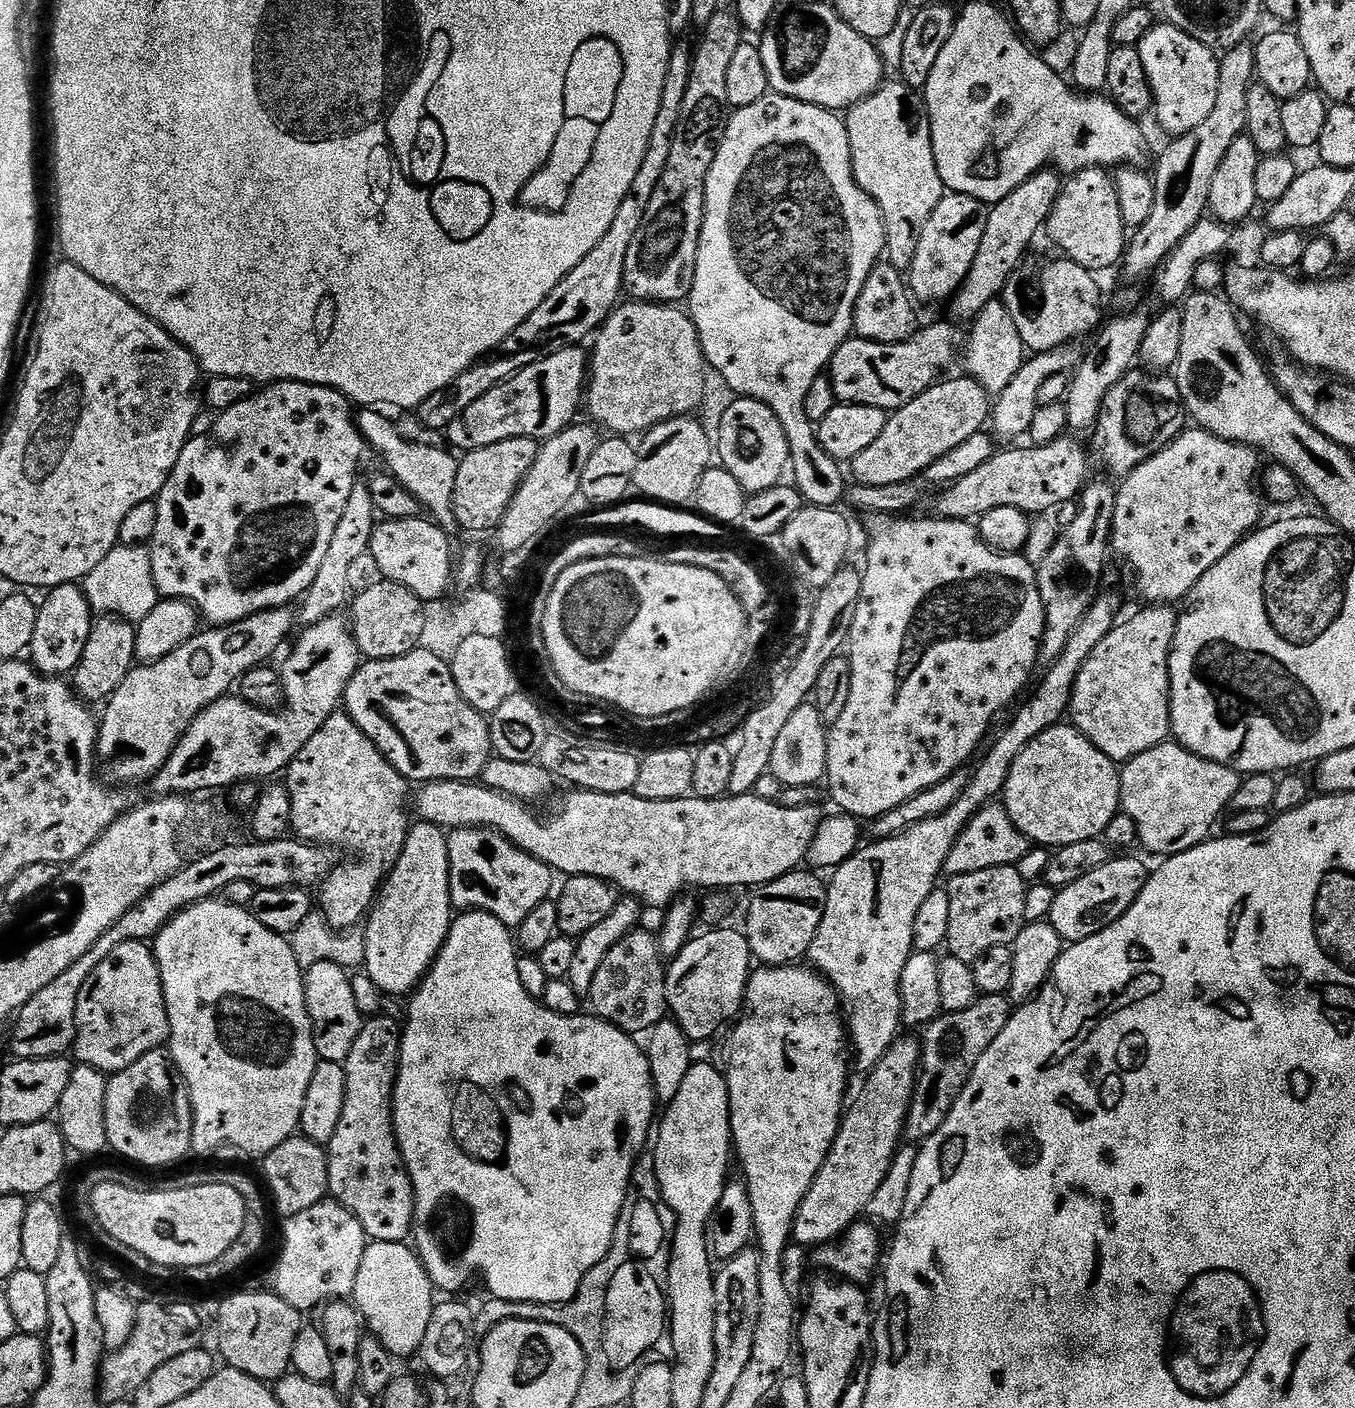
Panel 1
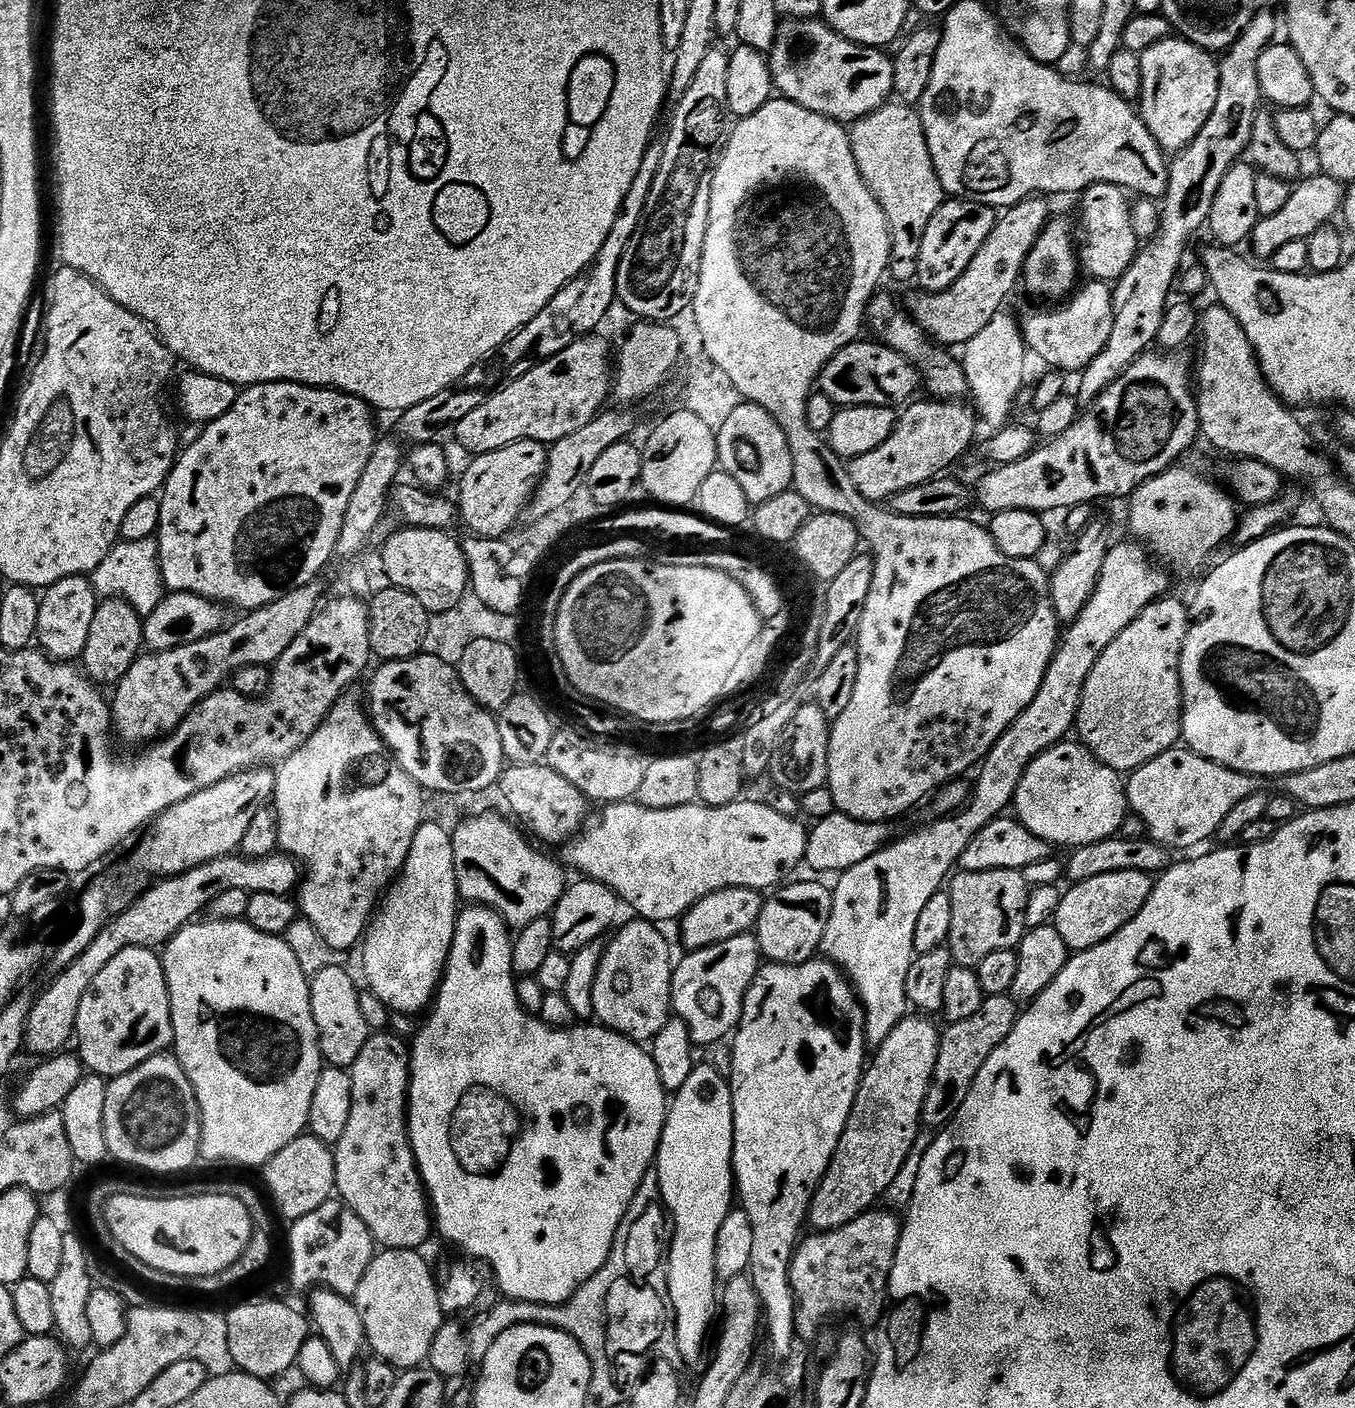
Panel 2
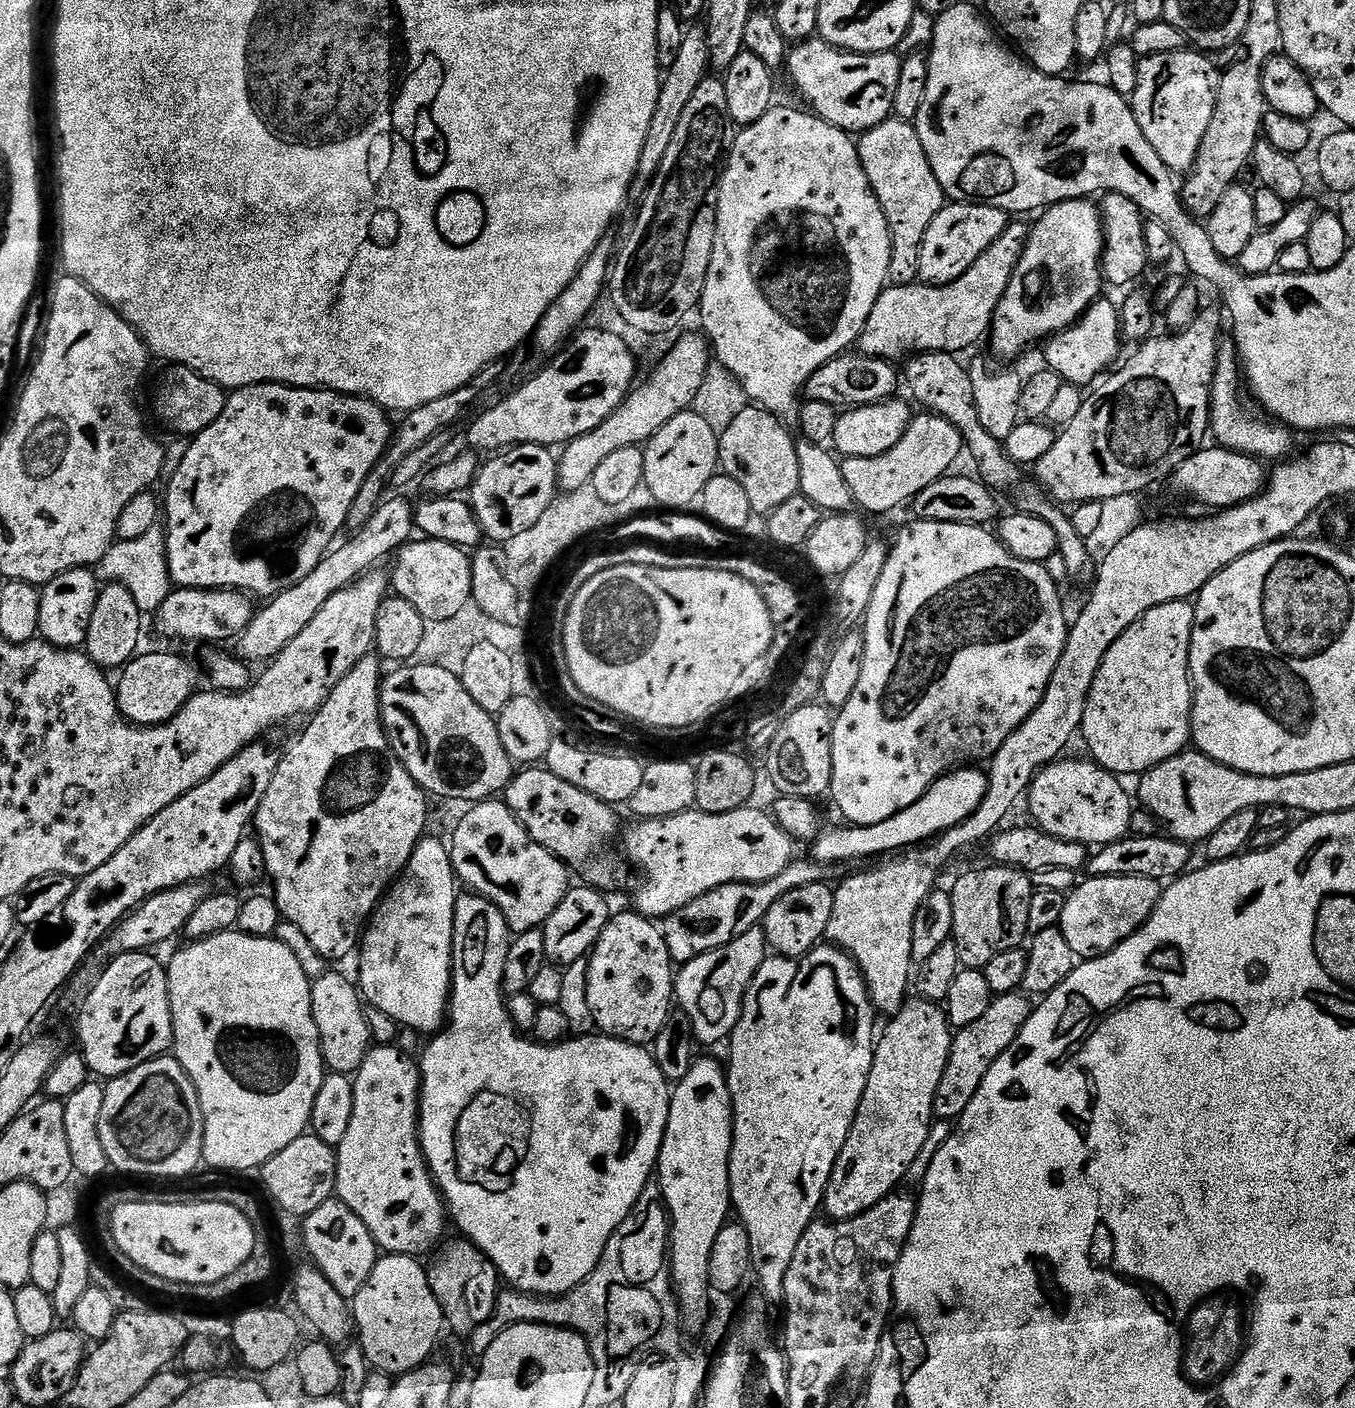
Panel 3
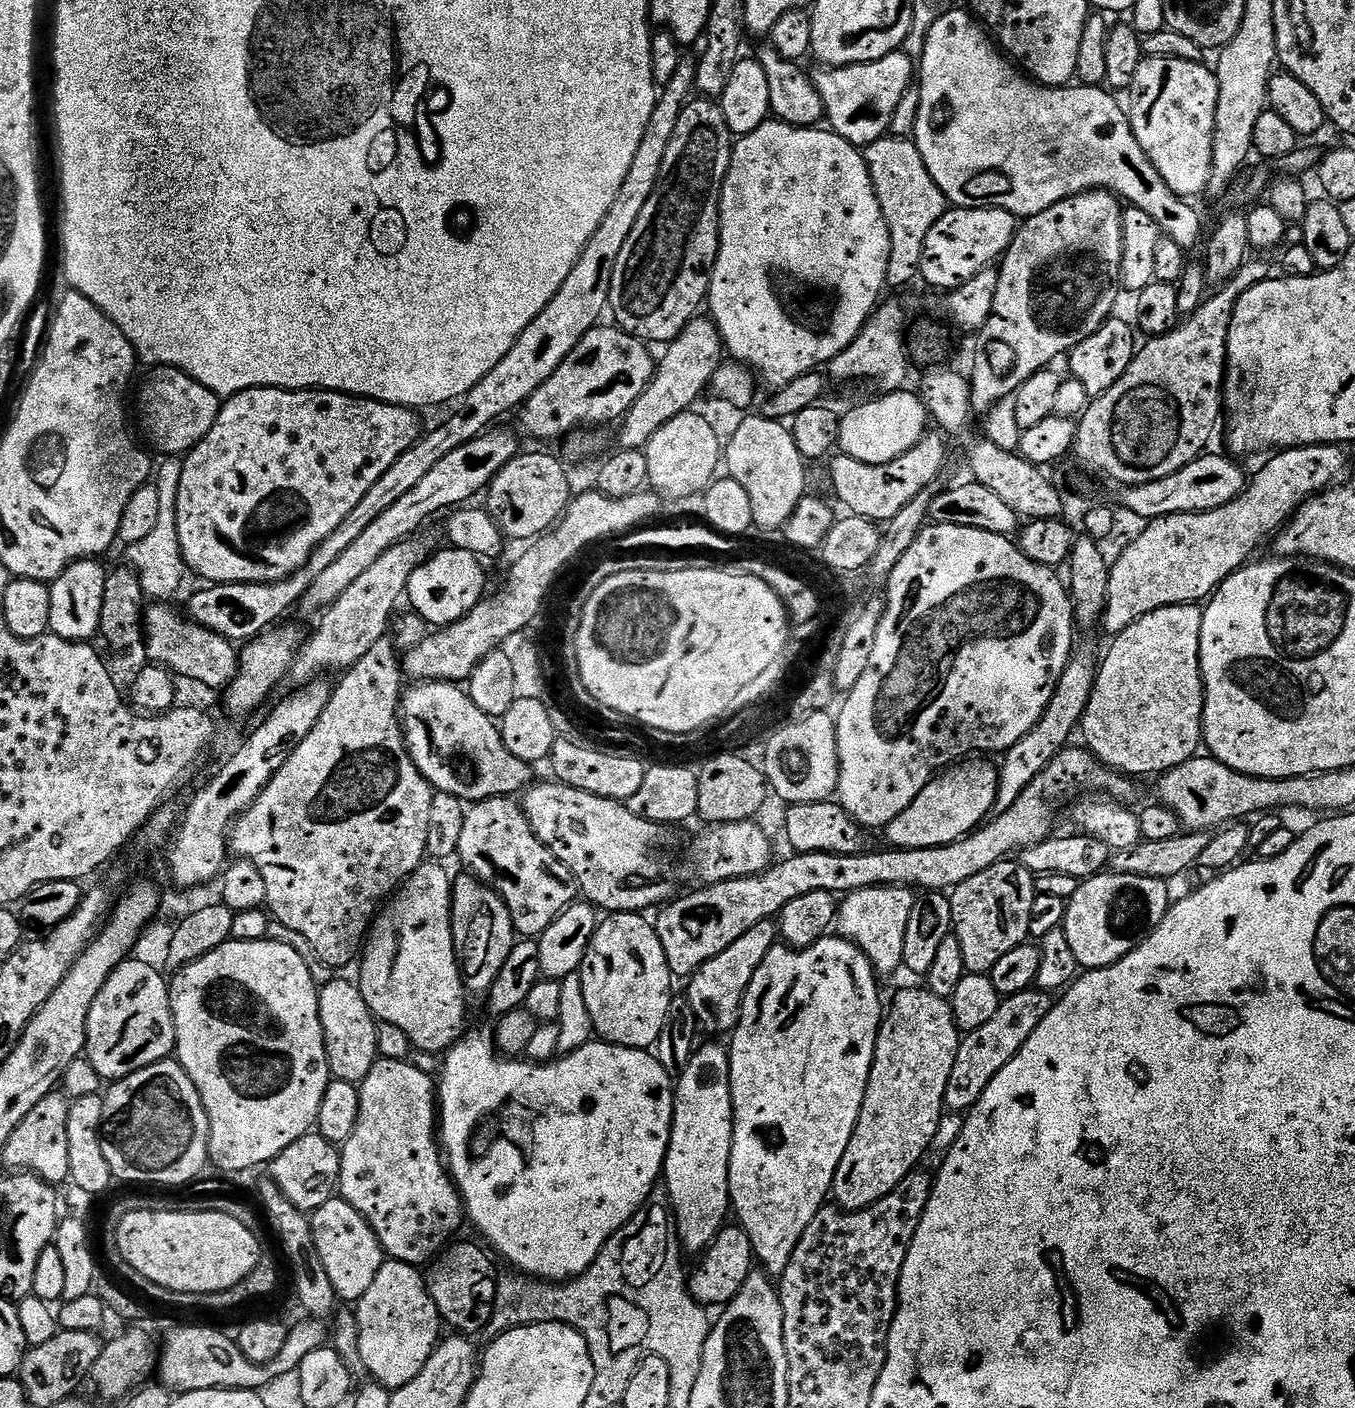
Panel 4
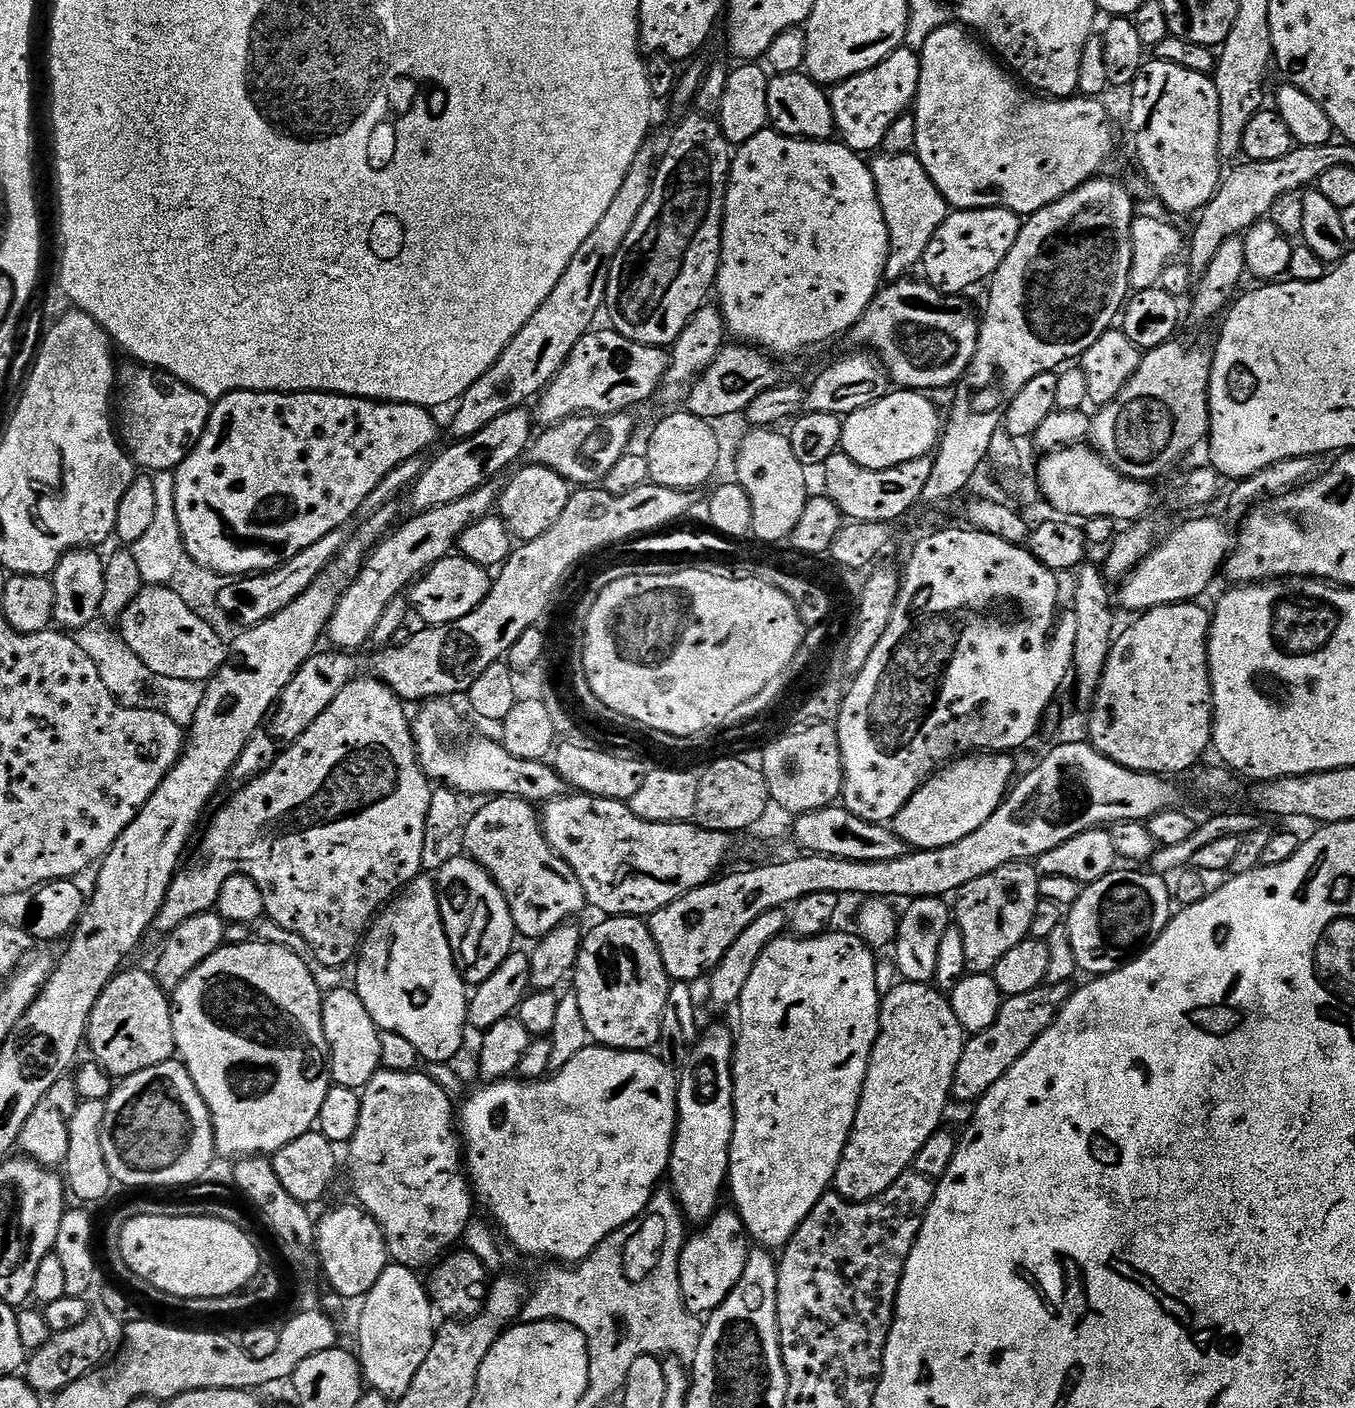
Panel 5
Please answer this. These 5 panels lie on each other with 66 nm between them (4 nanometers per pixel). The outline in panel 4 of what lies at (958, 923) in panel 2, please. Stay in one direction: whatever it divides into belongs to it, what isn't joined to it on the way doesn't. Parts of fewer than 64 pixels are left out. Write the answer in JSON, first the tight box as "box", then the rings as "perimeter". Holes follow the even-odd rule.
{"box":[951,859,1038,1033],"perimeter":[[[1019,859],[999,860],[994,866],[966,878],[966,882],[951,889],[952,932],[962,946],[962,962],[965,976],[958,982],[951,998],[952,1013],[956,1026],[961,1033],[978,1030],[978,1026],[990,1022],[1002,999],[998,990],[994,990],[991,974],[994,966],[1005,954],[1010,954],[1019,944],[1029,939],[1030,910],[1034,910],[1034,898],[1038,894],[1037,877]]]}

